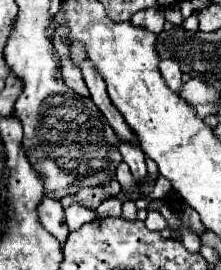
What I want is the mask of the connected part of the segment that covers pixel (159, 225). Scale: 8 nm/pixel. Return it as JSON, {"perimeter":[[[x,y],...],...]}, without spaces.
{"perimeter":[[[147,208],[147,220],[145,220],[145,224],[147,224],[149,230],[163,230],[163,228],[167,228],[167,222],[161,216],[161,212],[153,210],[153,208]]]}

